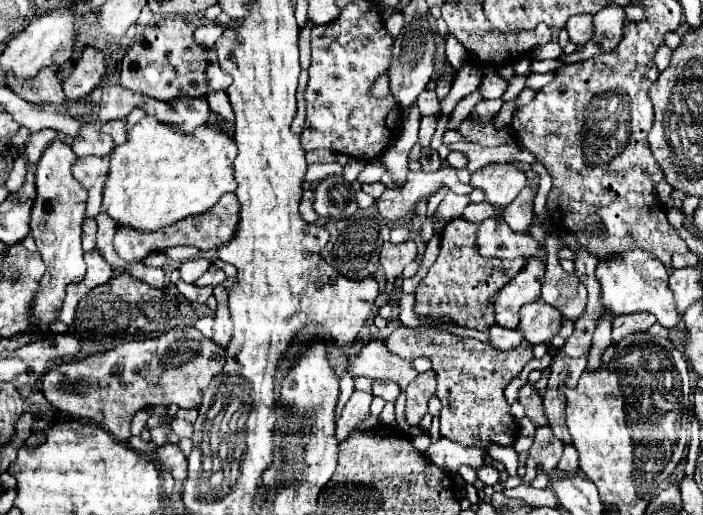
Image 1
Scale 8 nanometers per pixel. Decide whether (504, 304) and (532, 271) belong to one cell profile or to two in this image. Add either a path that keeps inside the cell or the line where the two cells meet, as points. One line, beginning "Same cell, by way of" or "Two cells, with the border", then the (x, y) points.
Same cell, by way of (523, 292)

